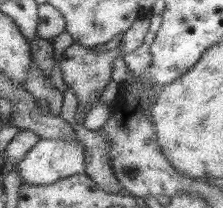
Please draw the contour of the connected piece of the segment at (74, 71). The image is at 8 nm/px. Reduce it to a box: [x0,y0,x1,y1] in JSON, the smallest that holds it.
[57,42,126,108]

